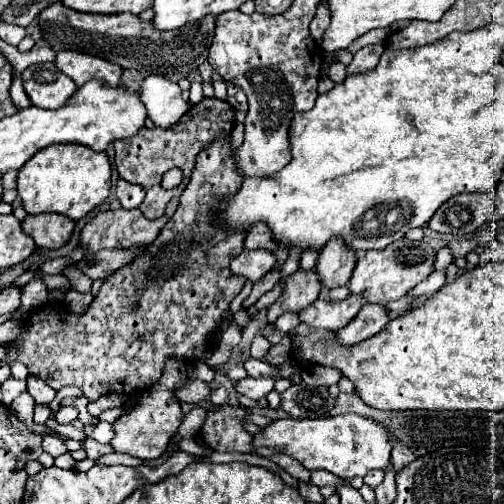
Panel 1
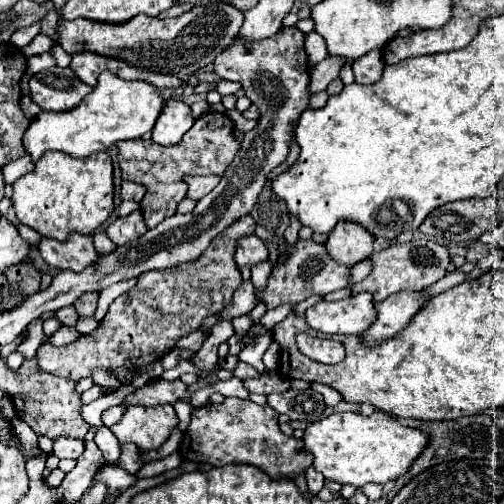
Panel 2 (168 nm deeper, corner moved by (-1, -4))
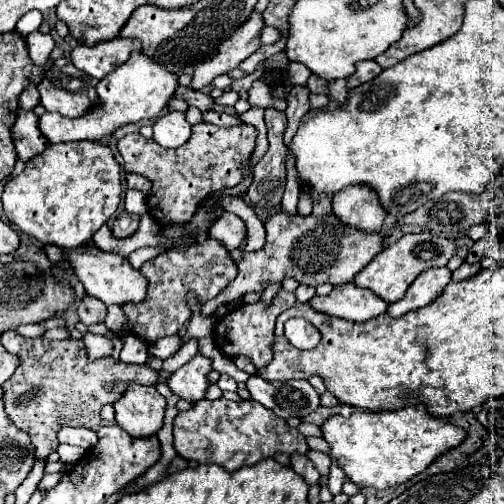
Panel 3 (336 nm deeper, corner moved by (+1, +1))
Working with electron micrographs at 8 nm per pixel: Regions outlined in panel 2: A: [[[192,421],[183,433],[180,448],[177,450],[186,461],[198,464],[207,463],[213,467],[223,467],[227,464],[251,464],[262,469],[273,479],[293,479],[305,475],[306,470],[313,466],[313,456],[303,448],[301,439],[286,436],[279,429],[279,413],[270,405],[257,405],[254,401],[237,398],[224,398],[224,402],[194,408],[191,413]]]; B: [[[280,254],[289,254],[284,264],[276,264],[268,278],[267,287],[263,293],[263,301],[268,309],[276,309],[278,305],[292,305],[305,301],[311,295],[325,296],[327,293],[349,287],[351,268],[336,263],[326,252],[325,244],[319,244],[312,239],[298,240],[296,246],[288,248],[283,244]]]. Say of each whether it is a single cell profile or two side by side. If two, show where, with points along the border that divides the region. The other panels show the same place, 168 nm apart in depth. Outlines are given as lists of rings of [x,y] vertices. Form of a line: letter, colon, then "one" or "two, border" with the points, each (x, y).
A: one
B: one

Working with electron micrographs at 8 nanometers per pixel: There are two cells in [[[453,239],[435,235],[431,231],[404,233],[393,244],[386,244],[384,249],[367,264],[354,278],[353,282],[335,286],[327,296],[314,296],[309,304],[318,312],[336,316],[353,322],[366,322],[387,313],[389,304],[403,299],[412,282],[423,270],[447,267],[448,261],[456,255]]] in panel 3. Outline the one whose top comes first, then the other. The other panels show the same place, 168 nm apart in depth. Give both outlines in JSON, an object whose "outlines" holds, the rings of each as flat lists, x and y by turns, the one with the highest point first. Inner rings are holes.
{"outlines":[[[431,231,404,233,402,238,393,244,386,244,384,249,354,278,353,282,360,288,372,290,380,299,393,304,404,298,412,282,423,270,447,267,448,261,456,255,456,251,453,239,435,235]],[[355,282,335,286,327,296,316,295,309,304,318,312,353,322,366,322,387,313,389,306,372,290,360,288]]]}

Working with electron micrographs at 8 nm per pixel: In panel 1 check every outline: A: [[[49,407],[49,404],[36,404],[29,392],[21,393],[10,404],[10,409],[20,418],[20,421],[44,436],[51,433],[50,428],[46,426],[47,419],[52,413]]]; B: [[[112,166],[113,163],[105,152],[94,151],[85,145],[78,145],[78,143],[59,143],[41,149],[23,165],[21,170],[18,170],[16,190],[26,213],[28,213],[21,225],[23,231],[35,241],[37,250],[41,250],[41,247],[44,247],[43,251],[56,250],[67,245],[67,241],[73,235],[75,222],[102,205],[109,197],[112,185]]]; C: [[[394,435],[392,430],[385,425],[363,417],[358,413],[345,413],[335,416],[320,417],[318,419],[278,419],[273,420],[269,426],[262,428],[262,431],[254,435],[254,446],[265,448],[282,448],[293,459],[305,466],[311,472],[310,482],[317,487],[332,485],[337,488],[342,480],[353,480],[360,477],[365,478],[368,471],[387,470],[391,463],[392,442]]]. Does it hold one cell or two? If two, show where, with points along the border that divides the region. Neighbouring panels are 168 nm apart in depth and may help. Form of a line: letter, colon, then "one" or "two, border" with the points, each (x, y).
A: two, border (36, 404), (33, 407), (33, 420), (36, 423), (45, 424)
B: two, border (27, 214), (54, 212), (68, 216), (74, 222)
C: two, border (309, 471), (317, 468), (323, 469), (335, 474), (341, 480)

